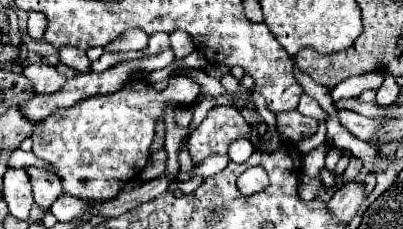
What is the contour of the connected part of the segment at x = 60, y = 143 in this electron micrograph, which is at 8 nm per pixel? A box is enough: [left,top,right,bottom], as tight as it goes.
[32,76,200,200]

